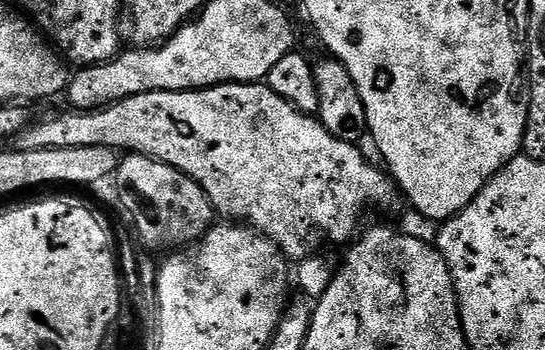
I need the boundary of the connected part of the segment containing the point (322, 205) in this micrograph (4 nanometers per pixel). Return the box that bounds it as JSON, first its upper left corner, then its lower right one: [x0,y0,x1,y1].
[16,82,396,262]

